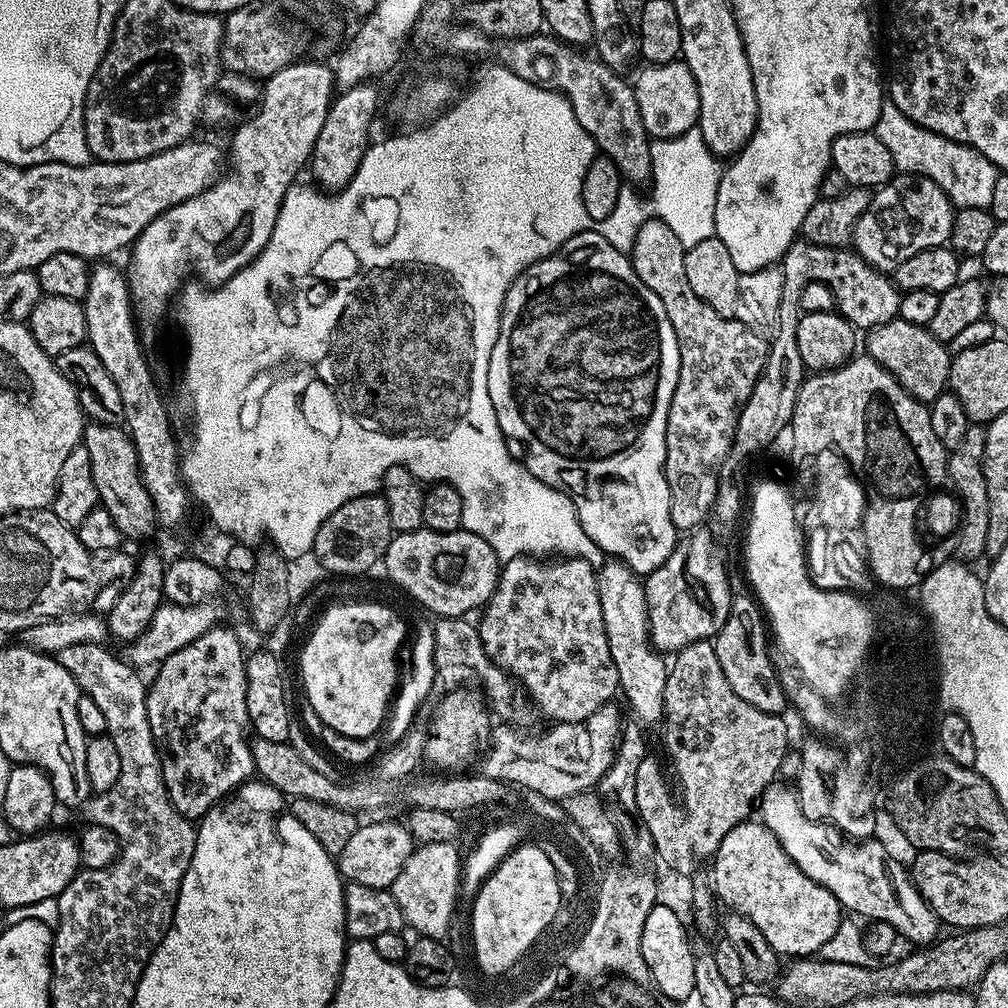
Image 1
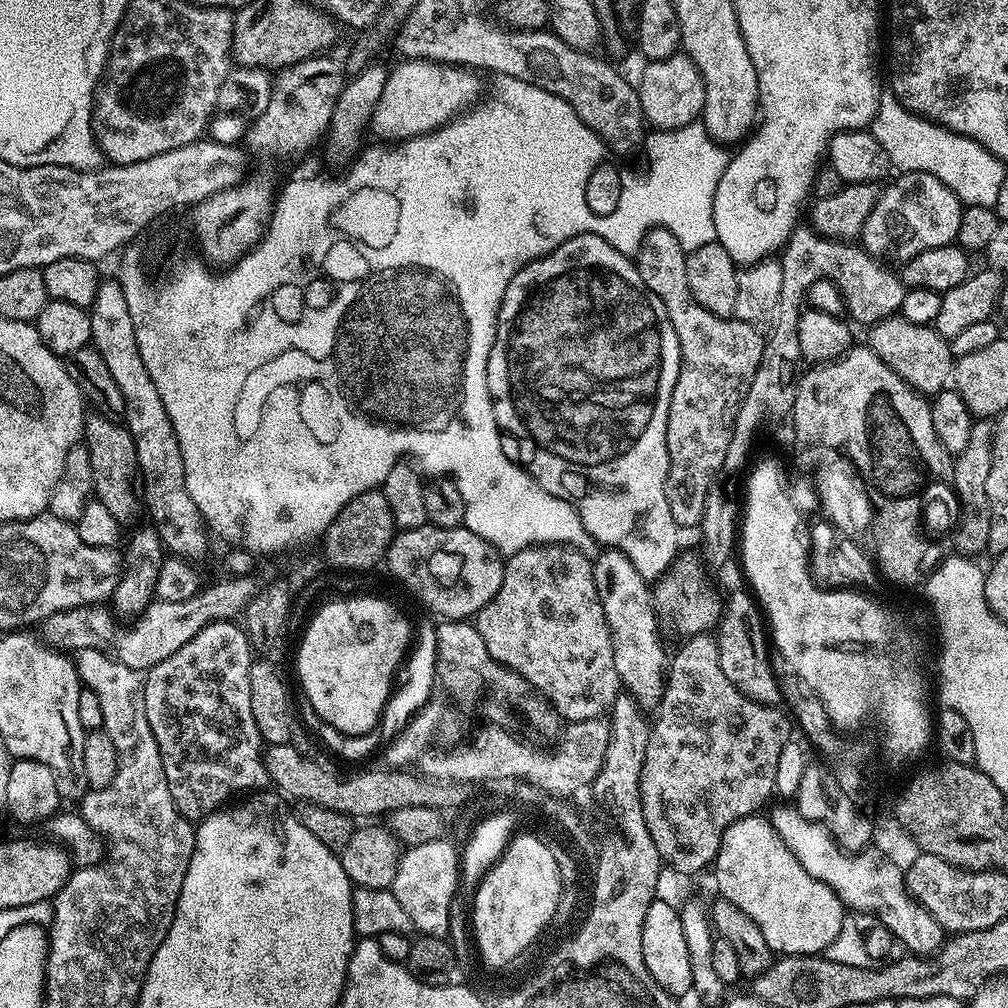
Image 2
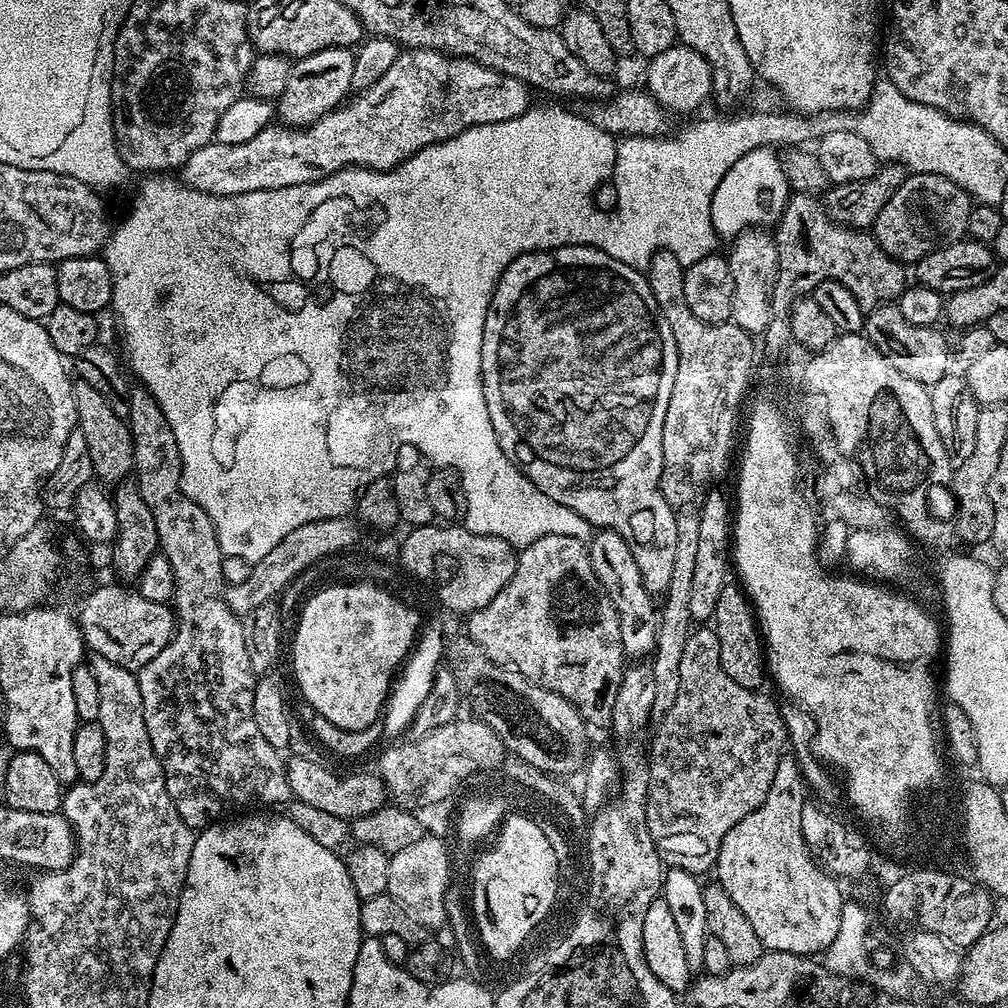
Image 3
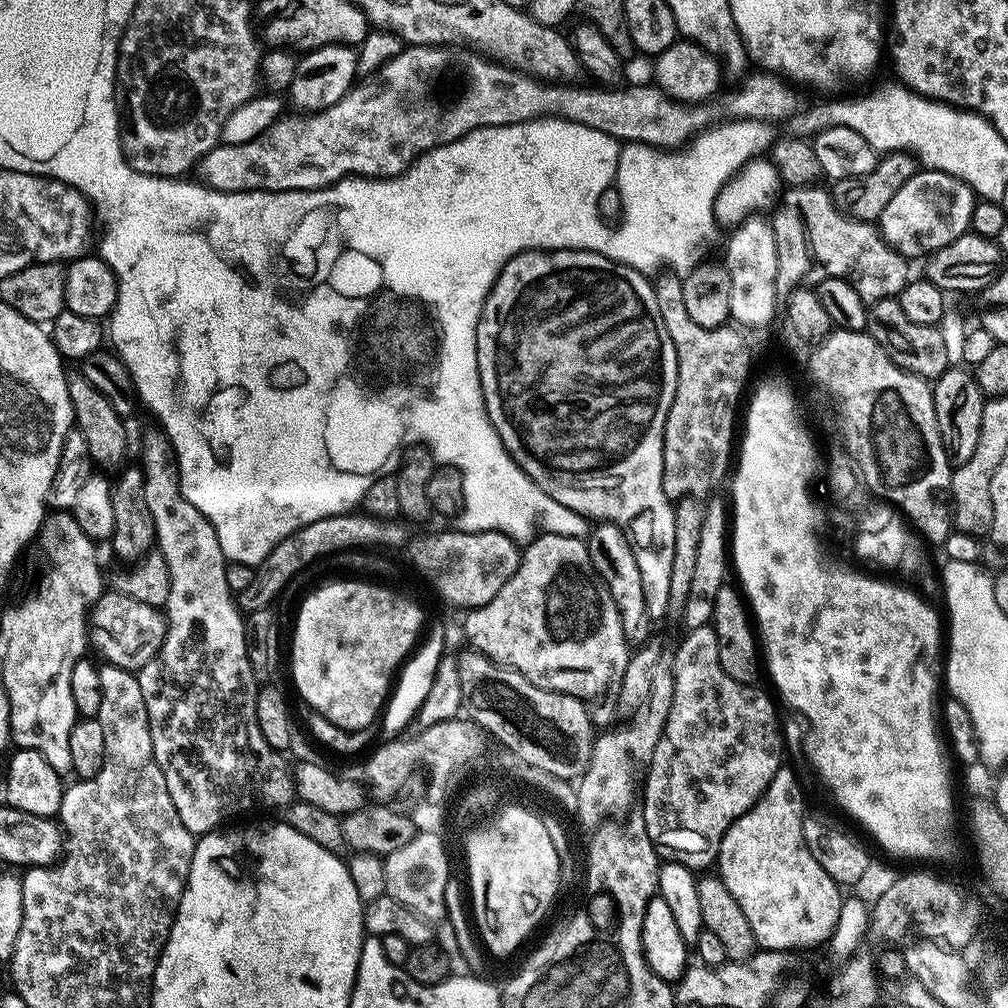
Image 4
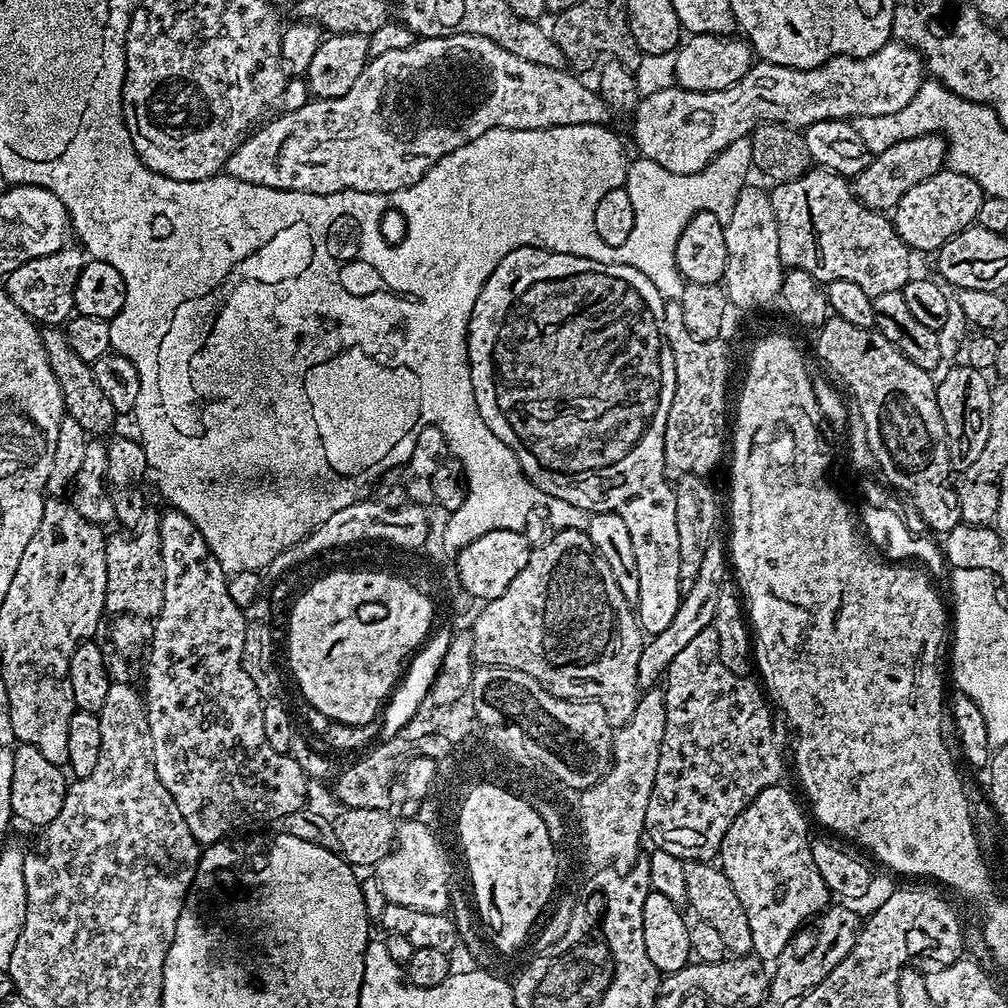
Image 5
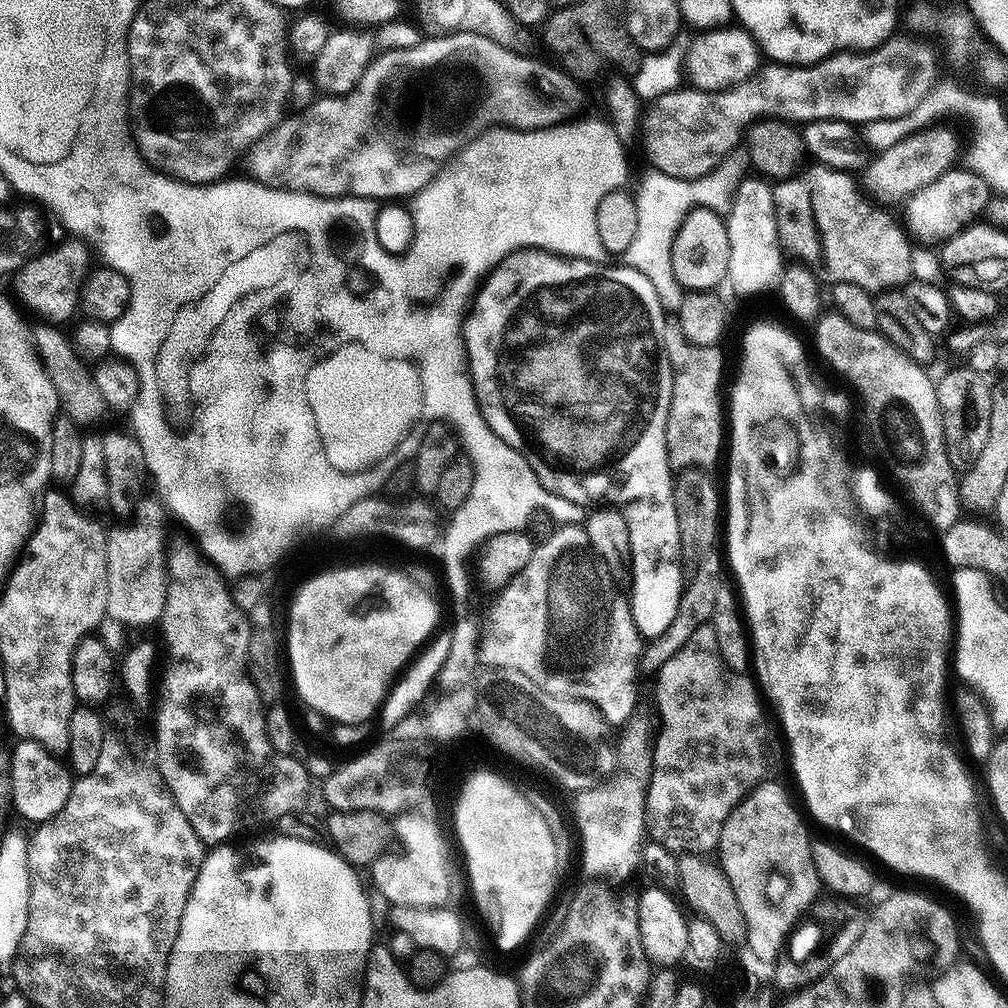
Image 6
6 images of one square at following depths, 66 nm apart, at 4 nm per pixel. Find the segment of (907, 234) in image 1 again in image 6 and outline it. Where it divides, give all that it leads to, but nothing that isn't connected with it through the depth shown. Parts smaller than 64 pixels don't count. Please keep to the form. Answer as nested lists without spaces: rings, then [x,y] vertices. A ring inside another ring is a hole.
[[[956,166],[934,182],[930,182],[930,186],[922,186],[922,190],[918,190],[904,201],[902,224],[913,241],[921,240],[924,244],[940,246],[973,223],[983,213],[989,199],[990,189],[986,181],[970,170]]]

